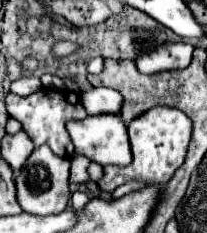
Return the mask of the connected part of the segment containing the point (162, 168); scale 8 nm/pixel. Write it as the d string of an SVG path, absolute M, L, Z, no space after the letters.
M157 105L157 107L141 113L139 117L135 117L129 123L129 139L131 139L133 161L125 167L121 167L121 165L105 165L103 167L103 177L99 179L97 185L107 193L113 193L119 185L133 181L133 179L167 183L185 159L187 145L191 139L191 123L183 111Z

